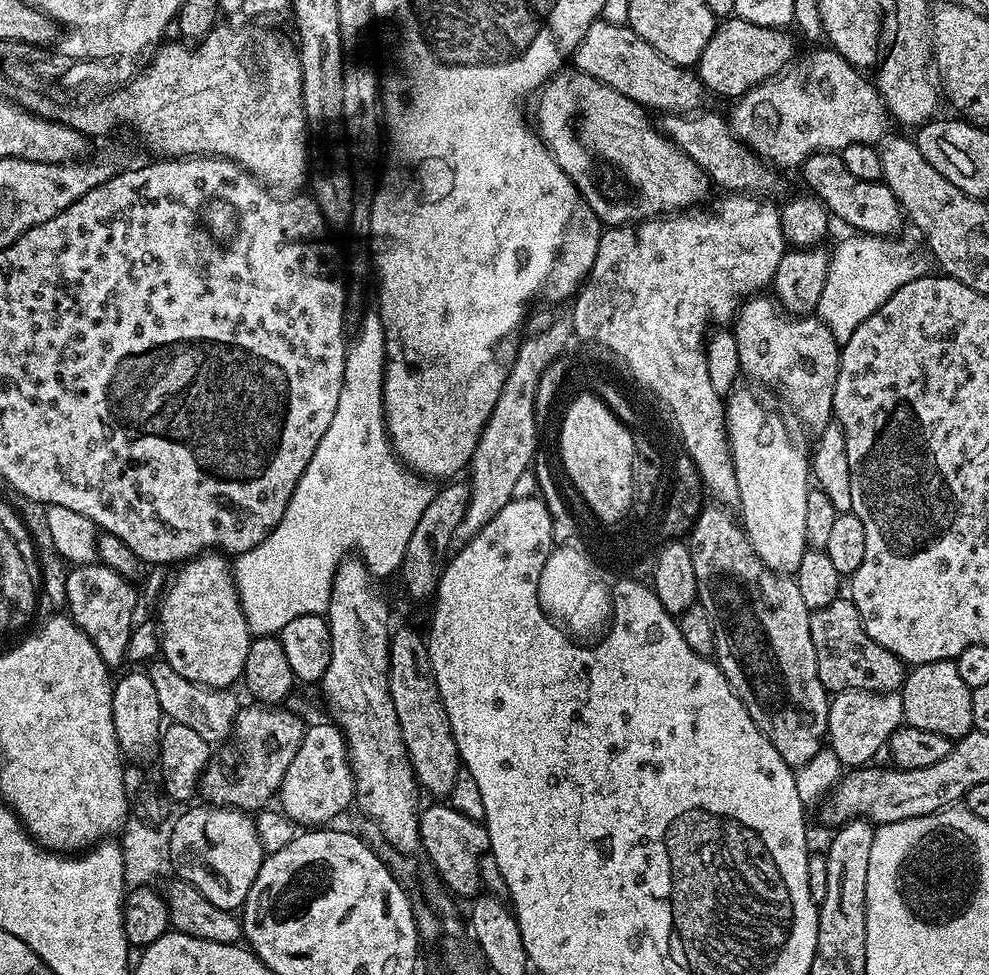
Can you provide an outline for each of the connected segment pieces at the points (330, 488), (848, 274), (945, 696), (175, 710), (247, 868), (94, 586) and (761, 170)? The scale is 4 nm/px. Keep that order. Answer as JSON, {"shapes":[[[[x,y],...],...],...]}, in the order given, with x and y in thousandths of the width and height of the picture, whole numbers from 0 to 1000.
{"shapes":[[[[383,319],[368,320],[364,324],[364,337],[361,338],[357,349],[355,346],[348,363],[348,391],[346,392],[346,400],[342,404],[342,421],[338,421],[338,429],[334,429],[334,437],[330,437],[330,445],[326,445],[326,453],[322,453],[322,462],[317,462],[317,468],[313,470],[309,482],[303,487],[301,498],[289,519],[289,527],[285,527],[285,535],[281,535],[281,539],[277,539],[277,544],[269,553],[261,556],[259,562],[242,567],[238,571],[239,578],[237,574],[234,579],[235,594],[239,596],[239,608],[251,639],[251,647],[255,649],[256,653],[279,652],[287,645],[289,638],[297,638],[297,634],[323,632],[331,629],[332,618],[336,612],[336,594],[340,588],[340,582],[357,564],[366,571],[368,579],[372,582],[377,592],[392,591],[395,587],[396,590],[403,588],[404,577],[408,575],[408,569],[415,560],[415,548],[419,548],[419,539],[423,539],[423,531],[427,531],[427,523],[431,523],[431,519],[435,519],[439,505],[438,502],[433,502],[434,493],[422,488],[416,482],[411,482],[396,462],[392,440],[388,438],[388,371],[388,335],[384,329]]],[[[857,240],[853,247],[839,258],[835,293],[831,306],[827,306],[824,323],[833,331],[835,338],[843,343],[846,353],[859,351],[863,338],[880,326],[916,289],[925,287],[935,278],[934,271],[926,263],[917,263],[901,254],[897,245],[877,240]]],[[[949,677],[925,682],[915,692],[909,707],[914,729],[914,743],[928,749],[940,749],[940,753],[954,754],[964,761],[972,759],[983,745],[983,707],[973,699],[966,677]]],[[[164,675],[155,676],[149,682],[148,688],[152,701],[156,703],[156,708],[160,712],[160,724],[173,742],[192,745],[192,749],[208,757],[214,765],[218,765],[221,759],[226,759],[230,755],[232,758],[236,754],[241,729],[238,709],[209,706],[192,699],[184,695],[184,691],[177,689]]],[[[202,827],[177,838],[172,876],[177,897],[192,905],[216,929],[232,933],[247,930],[249,917],[261,901],[268,872],[259,854],[259,842],[250,832],[241,829]]],[[[100,576],[74,582],[65,593],[65,613],[68,631],[95,658],[95,667],[111,687],[117,687],[121,680],[129,677],[129,659],[138,632],[138,602],[132,595],[123,593]]],[[[689,115],[675,117],[666,124],[665,130],[676,144],[680,144],[699,164],[716,177],[716,184],[721,190],[729,189],[732,195],[740,199],[781,199],[788,191],[786,173],[769,164],[764,157],[759,156],[740,136],[740,128],[724,115]]]]}

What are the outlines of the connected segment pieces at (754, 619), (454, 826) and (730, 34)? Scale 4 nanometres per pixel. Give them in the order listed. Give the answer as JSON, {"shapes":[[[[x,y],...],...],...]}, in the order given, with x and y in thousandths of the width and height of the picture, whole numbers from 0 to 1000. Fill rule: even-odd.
{"shapes":[[[[712,519],[695,551],[694,557],[702,572],[702,593],[706,593],[706,618],[714,622],[718,638],[722,638],[724,668],[722,676],[731,687],[740,707],[754,724],[758,736],[770,749],[770,753],[791,773],[803,790],[811,787],[823,773],[834,766],[839,711],[827,695],[827,679],[823,671],[823,658],[819,654],[819,625],[811,617],[800,590],[781,587],[766,572],[762,560],[758,560],[749,534],[740,529],[735,520]]],[[[437,823],[434,829],[432,826],[425,834],[425,870],[433,873],[434,882],[450,907],[446,908],[458,920],[477,921],[486,914],[485,877],[494,873],[493,850],[488,844],[477,842],[453,823]]],[[[741,15],[725,24],[714,51],[706,67],[706,77],[713,91],[724,98],[752,98],[759,90],[765,90],[769,84],[780,80],[793,71],[794,66],[802,61],[801,41],[796,32],[787,29],[766,27]]]]}

